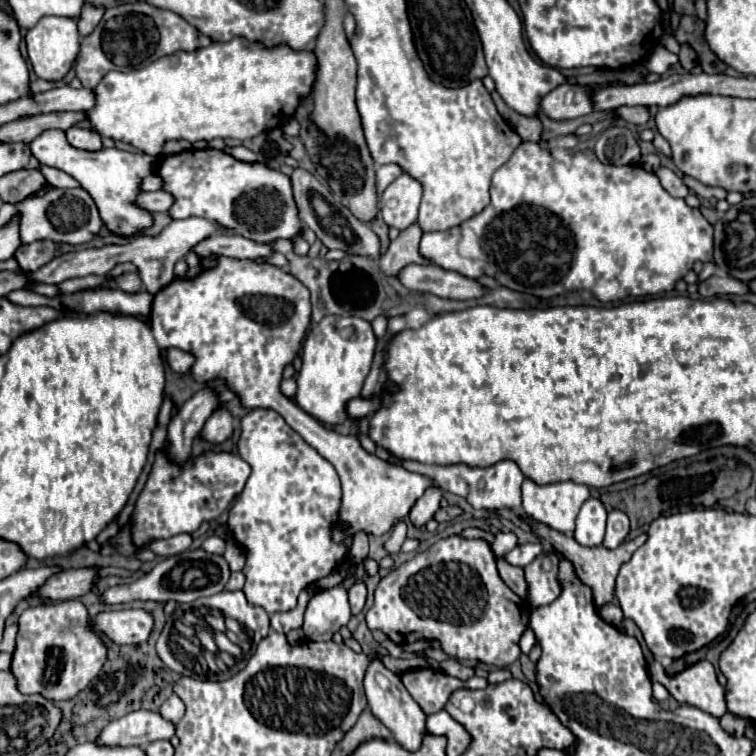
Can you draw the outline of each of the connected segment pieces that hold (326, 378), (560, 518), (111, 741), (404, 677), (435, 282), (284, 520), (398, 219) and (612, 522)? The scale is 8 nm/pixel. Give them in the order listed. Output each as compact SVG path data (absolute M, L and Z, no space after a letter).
M323 316L323 320L307 332L307 338L303 342L303 366L297 378L295 394L297 406L321 422L345 422L345 402L361 394L363 382L371 368L375 344L377 338L373 336L369 322L351 316Z
M529 478L523 482L525 514L563 534L573 534L577 512L587 498L589 488L585 484L575 484L573 480L545 486L539 486Z
M137 710L115 722L109 722L97 736L97 746L141 746L145 748L153 740L169 740L175 734L175 726L167 722L159 712Z
M417 668L401 674L401 682L413 696L413 700L423 708L425 714L439 712L453 690L457 688L487 688L487 678L473 676L467 682L447 676L437 668Z
M409 264L397 274L399 282L409 290L429 292L439 298L451 298L451 300L471 300L483 296L485 288L471 278L465 278L461 274L455 274L451 270L443 270L441 266L427 264Z
M255 408L241 418L241 426L243 432L237 452L253 472L243 492L239 494L237 504L229 510L227 524L231 526L231 536L243 546L247 556L243 568L247 578L243 592L247 594L247 600L255 606L263 606L269 614L273 614L279 610L295 608L297 596L307 584L327 576L337 564L345 560L345 552L351 540L343 542L343 546L335 546L329 538L329 524L335 522L341 502L341 484L335 468L291 426L287 426L287 422L275 410Z
M401 174L397 180L393 180L379 200L379 210L385 224L405 230L407 226L417 222L421 196L421 182L411 178L409 174Z
M619 510L609 512L603 546L605 548L615 548L627 538L627 534L629 534L629 518L623 512L619 512Z

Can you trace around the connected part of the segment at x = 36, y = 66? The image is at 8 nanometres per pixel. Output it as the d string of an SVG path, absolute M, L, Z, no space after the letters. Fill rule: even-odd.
M47 16L41 18L25 36L29 60L33 66L33 72L43 80L59 80L67 74L71 68L71 62L77 58L79 52L79 32L77 22L73 18L63 16Z

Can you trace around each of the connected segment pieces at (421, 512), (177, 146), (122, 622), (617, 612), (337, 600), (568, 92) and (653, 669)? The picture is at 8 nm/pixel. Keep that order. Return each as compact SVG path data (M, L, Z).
M429 486L409 512L409 518L415 522L415 526L423 526L429 518L433 518L433 514L439 510L439 500L441 500L439 486Z
M169 140L169 142L165 142L165 146L163 146L163 154L171 154L171 152L183 152L183 150L189 150L191 148L191 142L187 142L187 140Z
M145 610L99 612L89 620L89 626L97 634L105 634L115 644L139 644L147 640L153 628L153 618Z
M607 604L601 607L599 615L603 620L612 625L619 625L620 622L624 619L623 612L619 605L617 604Z
M343 584L319 590L307 604L303 634L307 640L331 640L333 632L345 626L349 618L351 608Z
M557 86L541 100L541 112L551 120L573 120L593 110L591 90L581 86Z
M707 660L687 666L683 672L669 676L659 662L649 664L649 676L653 682L663 684L669 694L681 704L697 706L699 710L721 718L725 714L723 686L719 686L715 668Z

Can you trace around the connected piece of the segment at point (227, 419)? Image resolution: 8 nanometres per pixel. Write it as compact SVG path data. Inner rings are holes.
M217 408L205 422L201 430L201 440L209 444L223 444L233 434L233 416L225 408Z

